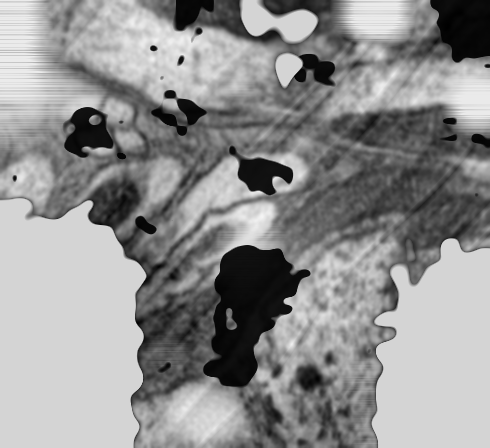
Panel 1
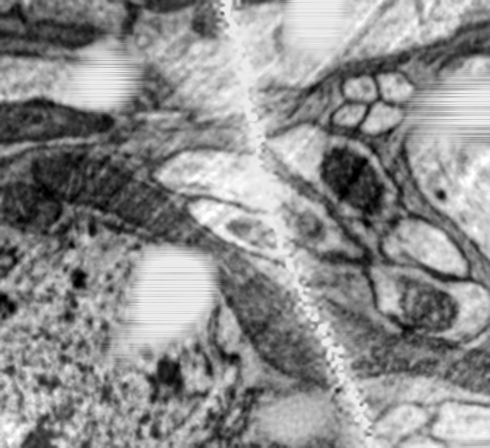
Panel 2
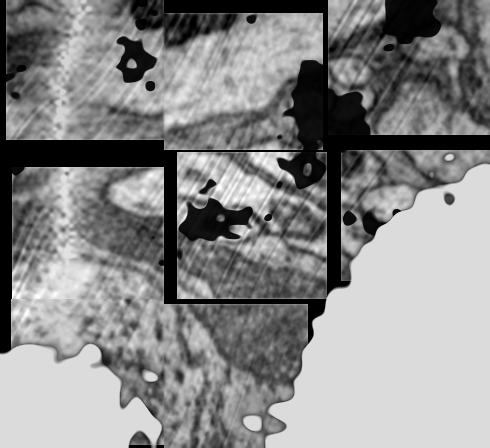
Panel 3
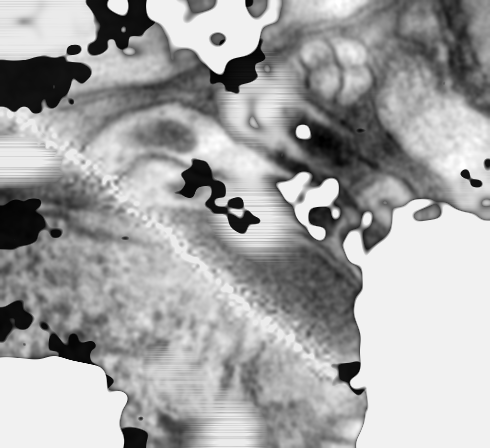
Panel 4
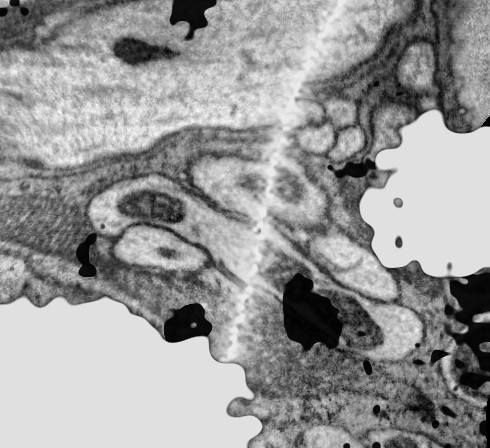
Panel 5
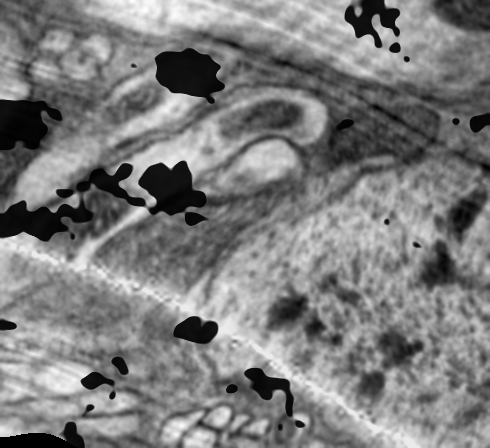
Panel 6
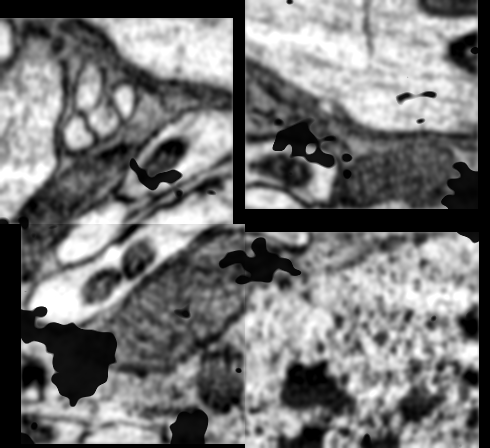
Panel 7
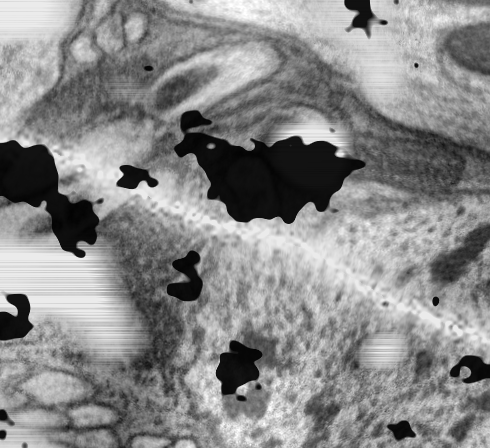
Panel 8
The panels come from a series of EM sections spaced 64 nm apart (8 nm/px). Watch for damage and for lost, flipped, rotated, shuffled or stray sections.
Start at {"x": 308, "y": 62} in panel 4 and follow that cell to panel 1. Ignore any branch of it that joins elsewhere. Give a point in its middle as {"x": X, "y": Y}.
{"x": 118, "y": 113}

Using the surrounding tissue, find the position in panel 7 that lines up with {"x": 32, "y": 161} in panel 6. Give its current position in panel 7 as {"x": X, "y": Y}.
{"x": 74, "y": 229}

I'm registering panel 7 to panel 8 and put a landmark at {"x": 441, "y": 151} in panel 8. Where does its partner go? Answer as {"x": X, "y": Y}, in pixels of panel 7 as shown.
{"x": 432, "y": 148}

